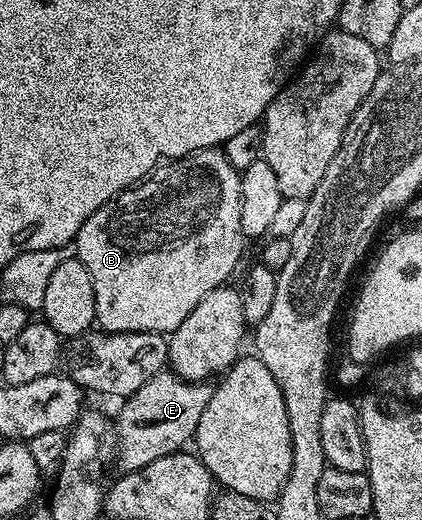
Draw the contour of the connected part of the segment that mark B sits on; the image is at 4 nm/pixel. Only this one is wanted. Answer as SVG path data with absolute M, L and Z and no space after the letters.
M220 147L204 148L198 152L191 153L190 156L183 156L179 160L171 160L162 163L153 169L148 177L132 188L125 189L124 192L114 196L107 201L79 230L75 241L75 256L87 266L87 274L91 274L91 282L95 286L95 310L97 318L96 327L102 332L159 332L168 334L177 329L179 322L211 294L211 290L220 288L230 283L229 275L237 268L237 263L241 260L241 255L245 252L247 238L243 234L243 226L239 226L239 210L241 209L241 173L227 162L224 151Z

